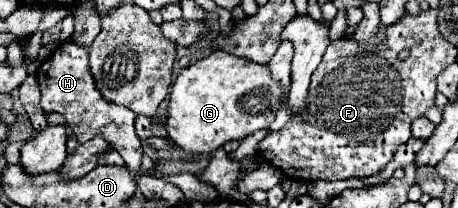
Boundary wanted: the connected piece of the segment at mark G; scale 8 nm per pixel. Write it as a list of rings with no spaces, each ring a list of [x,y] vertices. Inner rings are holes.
[[[213,50],[207,58],[185,66],[169,94],[167,134],[185,152],[209,154],[225,142],[243,140],[255,130],[267,128],[281,108],[283,88],[271,78],[267,66],[253,60]]]

